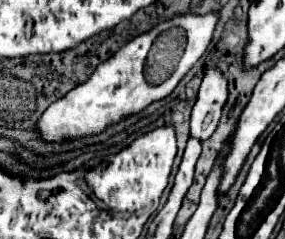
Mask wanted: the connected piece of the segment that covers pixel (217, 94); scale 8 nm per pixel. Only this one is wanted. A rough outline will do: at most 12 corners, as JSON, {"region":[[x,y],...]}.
{"region":[[208,69],[192,109],[190,135],[208,139],[228,101],[226,75]]}

